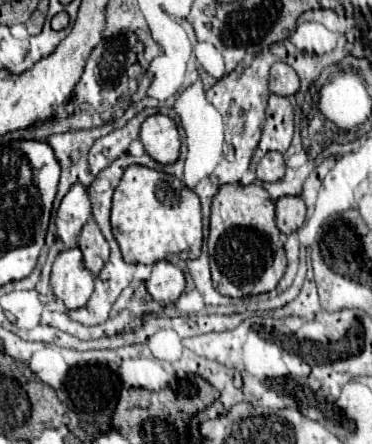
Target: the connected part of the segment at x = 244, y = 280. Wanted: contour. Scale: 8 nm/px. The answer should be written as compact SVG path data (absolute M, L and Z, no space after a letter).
M261 185L219 187L211 205L209 255L213 287L221 295L245 297L273 291L287 267L283 243L285 237L275 225L275 205Z

